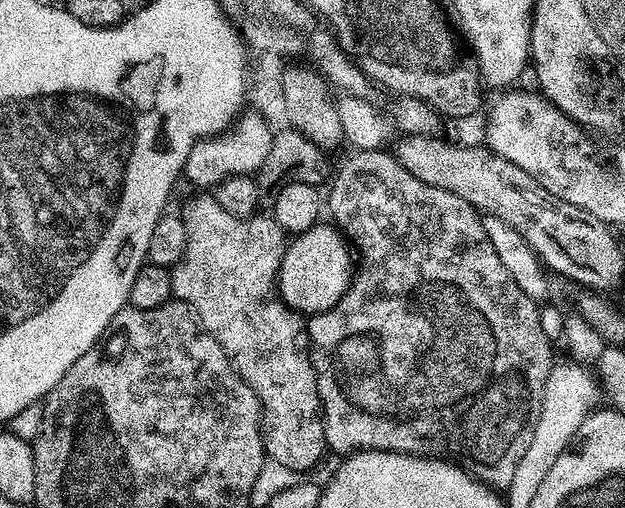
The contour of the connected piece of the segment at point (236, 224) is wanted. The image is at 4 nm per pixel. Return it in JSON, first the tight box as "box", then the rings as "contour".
{"box":[171,193,326,473],"contour":[[[208,193],[201,199],[196,199],[189,205],[185,211],[182,211],[182,218],[186,225],[186,253],[171,268],[172,273],[172,294],[181,303],[189,303],[192,310],[196,313],[196,318],[200,320],[200,325],[208,334],[213,335],[222,345],[222,349],[231,359],[233,367],[237,373],[248,382],[250,389],[256,391],[256,396],[260,398],[260,410],[262,412],[262,430],[264,432],[264,454],[269,459],[278,461],[281,465],[286,465],[290,469],[301,473],[307,473],[323,455],[326,455],[326,444],[324,442],[324,421],[320,409],[320,394],[316,384],[316,370],[312,367],[310,358],[310,348],[308,346],[308,337],[305,334],[306,323],[297,312],[285,306],[283,300],[277,294],[276,275],[280,272],[280,262],[284,256],[286,246],[286,233],[277,224],[276,220],[267,214],[257,213],[246,219],[234,217],[234,213],[226,213],[222,205]]]}

